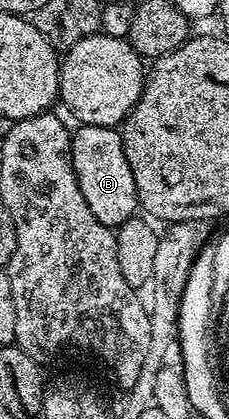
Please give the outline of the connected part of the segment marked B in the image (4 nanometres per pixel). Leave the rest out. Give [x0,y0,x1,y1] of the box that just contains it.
[70,124,139,230]

